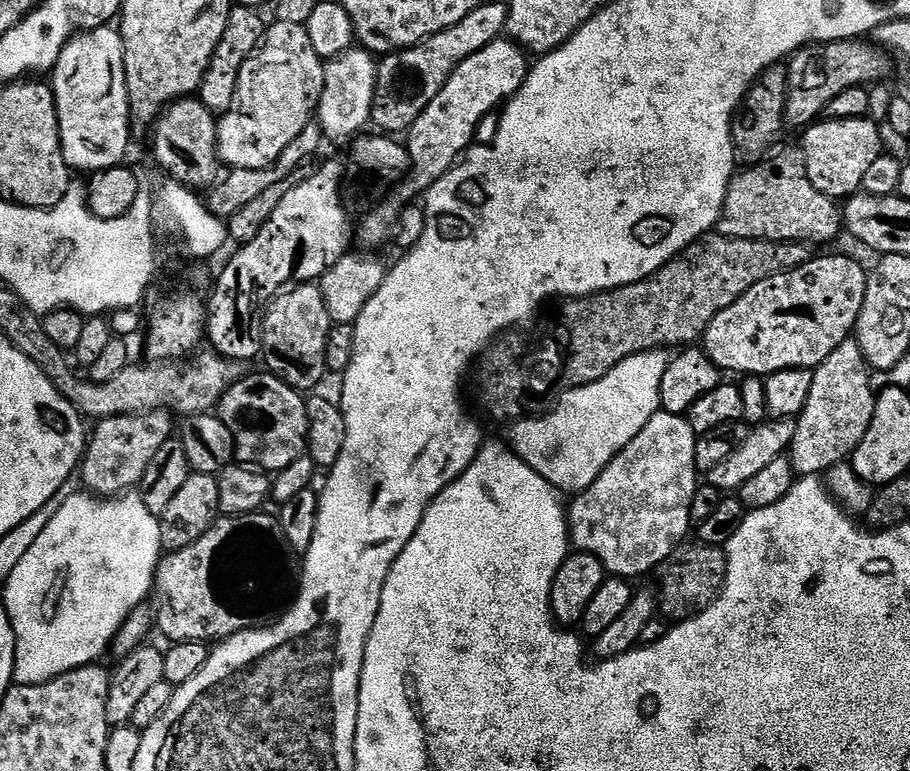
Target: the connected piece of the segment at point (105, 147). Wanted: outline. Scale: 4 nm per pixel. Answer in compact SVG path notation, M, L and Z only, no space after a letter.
M105 26L74 36L50 73L50 87L56 99L62 154L69 168L91 174L123 165L128 152L130 113L119 31Z

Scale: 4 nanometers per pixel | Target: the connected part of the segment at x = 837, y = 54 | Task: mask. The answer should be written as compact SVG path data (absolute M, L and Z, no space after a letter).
M863 39L836 40L833 44L801 48L791 57L788 64L785 125L789 129L807 128L827 109L831 100L842 94L842 90L875 86L887 81L889 79L887 76L892 72L892 64L894 65L894 60L889 53Z

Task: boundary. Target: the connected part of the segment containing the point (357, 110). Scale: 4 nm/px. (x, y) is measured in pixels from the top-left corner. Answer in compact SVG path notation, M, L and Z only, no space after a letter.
M367 51L343 52L324 66L324 85L318 109L321 133L332 140L355 137L369 127L372 118L372 103L376 93L376 70L378 64Z

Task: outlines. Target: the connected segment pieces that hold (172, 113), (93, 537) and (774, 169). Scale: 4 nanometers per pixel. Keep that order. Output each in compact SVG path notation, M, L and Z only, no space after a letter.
M199 98L174 100L160 113L154 125L152 152L171 179L193 190L211 189L221 179L222 161L216 152L217 123L217 117Z
M77 494L66 498L54 518L50 519L42 534L35 539L30 550L26 551L18 566L14 567L14 572L10 574L9 580L2 587L4 600L2 607L8 611L8 617L12 623L12 629L16 635L16 661L12 671L12 679L17 684L41 684L47 680L58 678L75 668L81 668L84 664L95 664L101 658L100 655L111 649L112 641L115 640L118 630L126 622L126 618L136 608L145 603L144 599L149 599L154 588L156 579L156 568L162 559L162 549L160 547L160 521L150 510L146 510L144 499L139 494L124 494L119 498L101 498L95 494Z
M799 147L783 148L733 175L720 221L715 226L719 235L735 240L772 240L815 246L830 243L842 232L841 205L810 182Z

